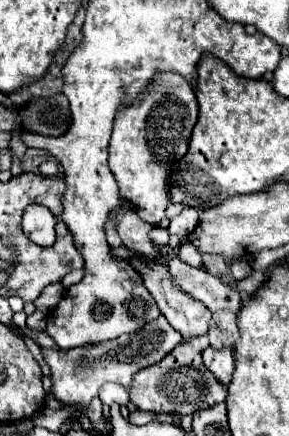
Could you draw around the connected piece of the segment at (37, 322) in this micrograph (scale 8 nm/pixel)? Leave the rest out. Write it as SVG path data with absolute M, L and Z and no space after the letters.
M34 311L32 315L28 315L26 319L26 325L34 331L44 331L44 325L46 325L46 315L40 313L40 311Z

